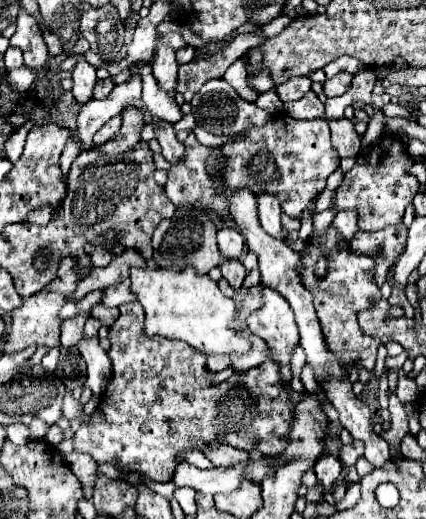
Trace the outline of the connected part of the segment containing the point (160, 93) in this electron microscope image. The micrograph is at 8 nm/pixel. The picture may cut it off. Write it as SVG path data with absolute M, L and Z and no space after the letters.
M148 62L134 64L130 70L142 76L142 104L152 116L158 116L160 120L170 120L170 124L176 124L178 120L182 120L184 114L180 112L180 106L176 104L174 98L168 96L166 90L158 86L156 78L152 76L152 66Z

